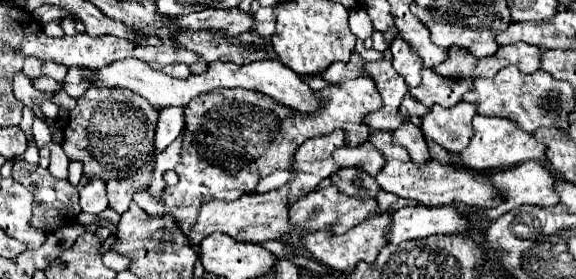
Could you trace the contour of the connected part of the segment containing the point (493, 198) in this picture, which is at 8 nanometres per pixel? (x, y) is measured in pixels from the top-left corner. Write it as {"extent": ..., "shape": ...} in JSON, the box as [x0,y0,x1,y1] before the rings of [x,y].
{"extent":[369,129,499,207],"shape":[[[387,129],[387,131],[371,131],[369,143],[373,143],[383,159],[385,159],[385,165],[383,169],[375,175],[375,181],[379,183],[381,189],[385,191],[391,191],[399,197],[407,197],[407,199],[415,199],[423,205],[451,205],[451,203],[457,203],[457,205],[483,205],[483,207],[491,207],[491,205],[497,205],[499,203],[499,195],[495,191],[495,187],[491,187],[489,179],[481,173],[473,173],[473,171],[463,171],[459,167],[443,167],[439,161],[431,159],[427,165],[423,167],[417,167],[413,165],[407,149],[403,145],[397,145],[393,143],[393,131]]]}

